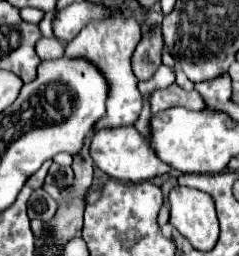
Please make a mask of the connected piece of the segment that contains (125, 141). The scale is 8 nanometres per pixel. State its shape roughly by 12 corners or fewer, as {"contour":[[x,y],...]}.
{"contour":[[135,127],[97,131],[91,157],[123,183],[171,171]]}

